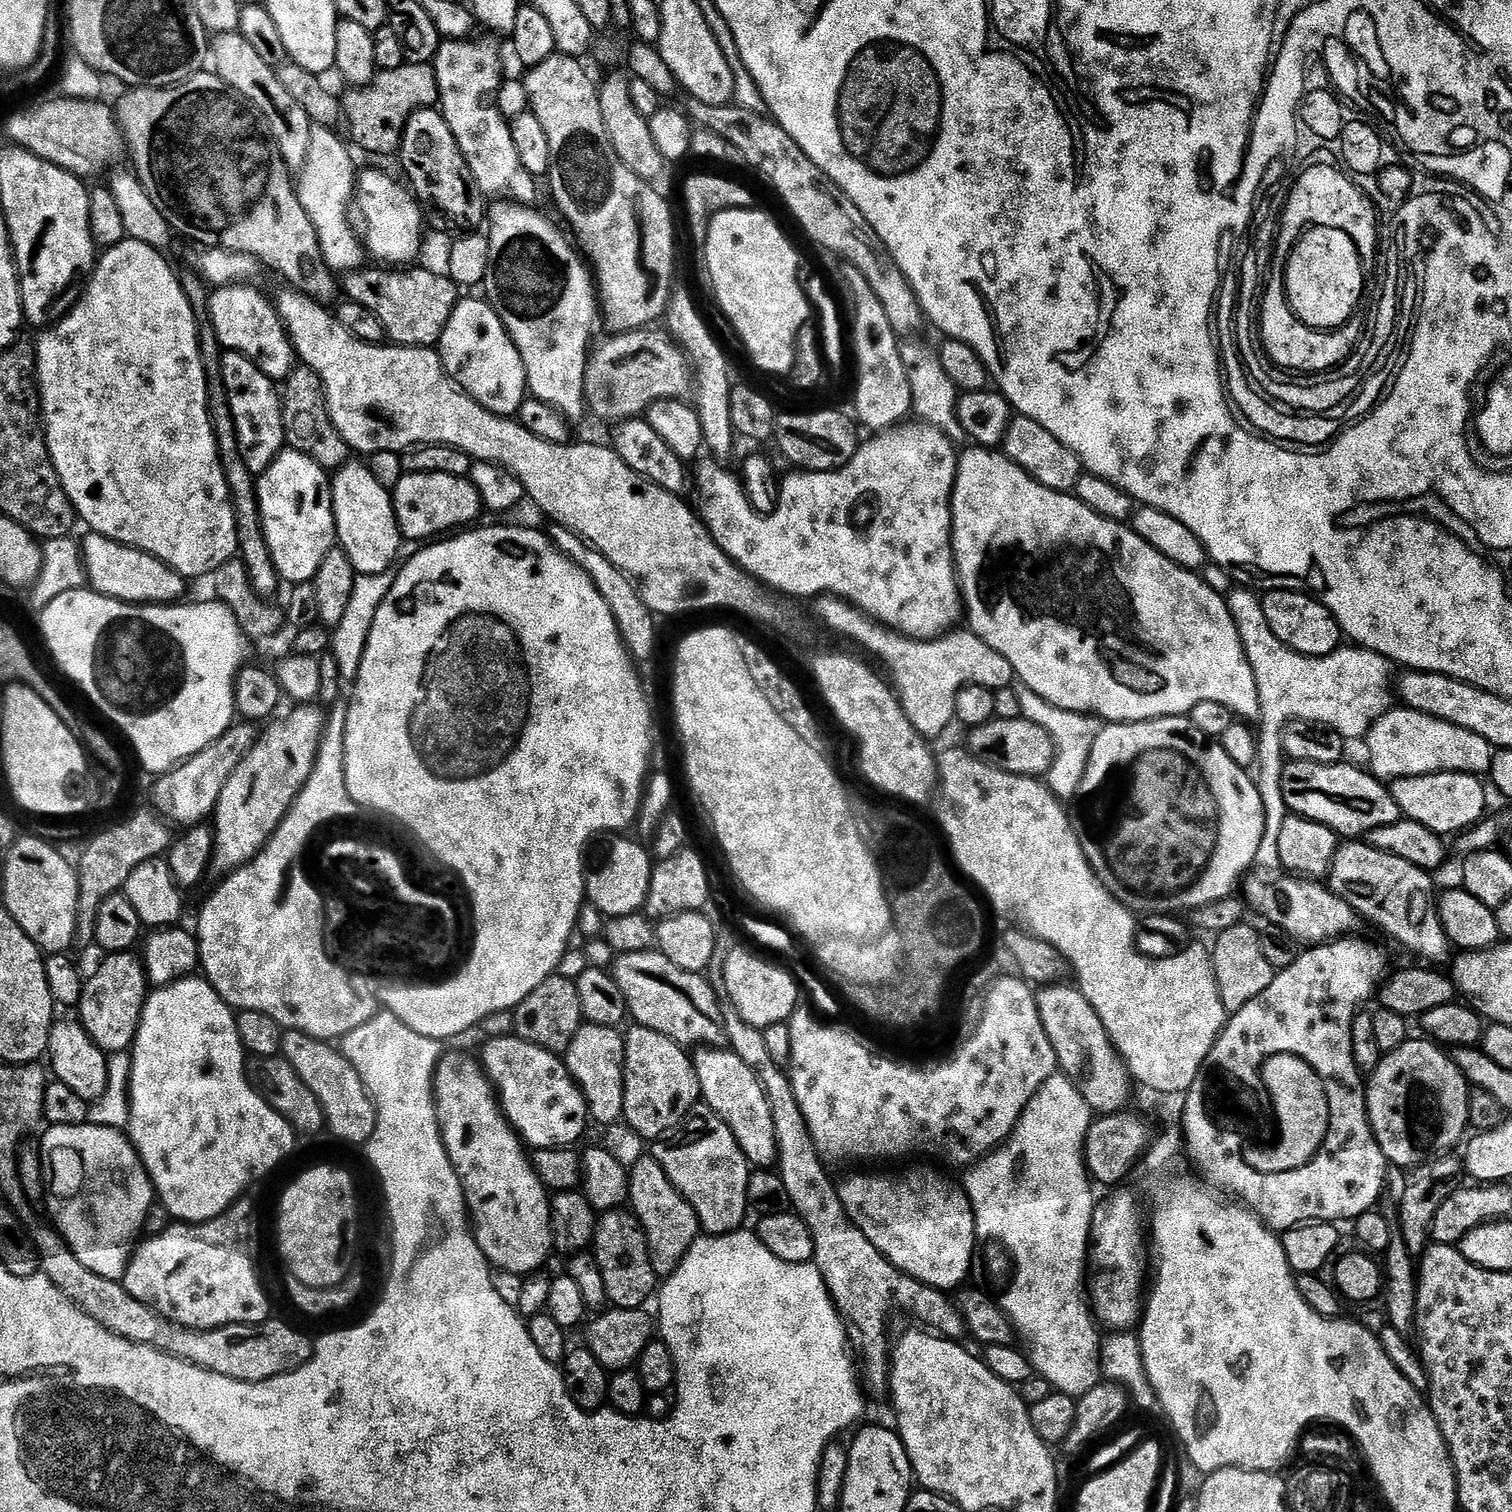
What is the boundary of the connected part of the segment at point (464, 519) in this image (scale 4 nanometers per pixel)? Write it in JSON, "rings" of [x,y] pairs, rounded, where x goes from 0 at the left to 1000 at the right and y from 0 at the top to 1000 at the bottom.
{"rings":[[[271,312],[266,315],[262,323],[259,323],[259,327],[262,345],[265,349],[265,355],[268,358],[283,358],[292,353],[306,350],[312,347],[313,346],[312,344],[319,339],[317,327],[310,315],[298,315],[289,312]]]}

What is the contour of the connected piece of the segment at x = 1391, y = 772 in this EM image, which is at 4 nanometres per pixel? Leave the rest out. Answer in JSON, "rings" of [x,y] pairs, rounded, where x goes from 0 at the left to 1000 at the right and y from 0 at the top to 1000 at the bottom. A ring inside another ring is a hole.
{"rings":[[[928,467],[921,468],[915,474],[911,474],[903,487],[905,491],[905,503],[908,513],[920,517],[927,513],[942,513],[946,511],[976,511],[983,512],[987,506],[988,492],[987,489],[980,488],[967,480],[962,480],[956,476],[937,471]]]}

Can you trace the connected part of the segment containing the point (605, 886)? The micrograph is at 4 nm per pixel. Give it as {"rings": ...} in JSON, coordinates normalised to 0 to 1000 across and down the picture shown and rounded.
{"rings":[[[405,552],[395,555],[390,563],[390,573],[388,577],[388,595],[396,599],[400,607],[423,603],[429,597],[433,569],[427,559],[426,562],[422,556],[415,556],[414,554],[413,552]]]}

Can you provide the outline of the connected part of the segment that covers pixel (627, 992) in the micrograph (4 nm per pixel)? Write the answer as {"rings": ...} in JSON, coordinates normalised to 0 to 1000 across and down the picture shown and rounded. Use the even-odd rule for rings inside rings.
{"rings":[[[436,628],[409,631],[407,634],[407,638],[403,640],[403,645],[413,660],[415,671],[421,674],[419,675],[423,679],[435,681],[435,684],[440,684],[440,687],[457,694],[458,683],[463,680],[464,646],[451,642],[451,639],[446,639]]]}

